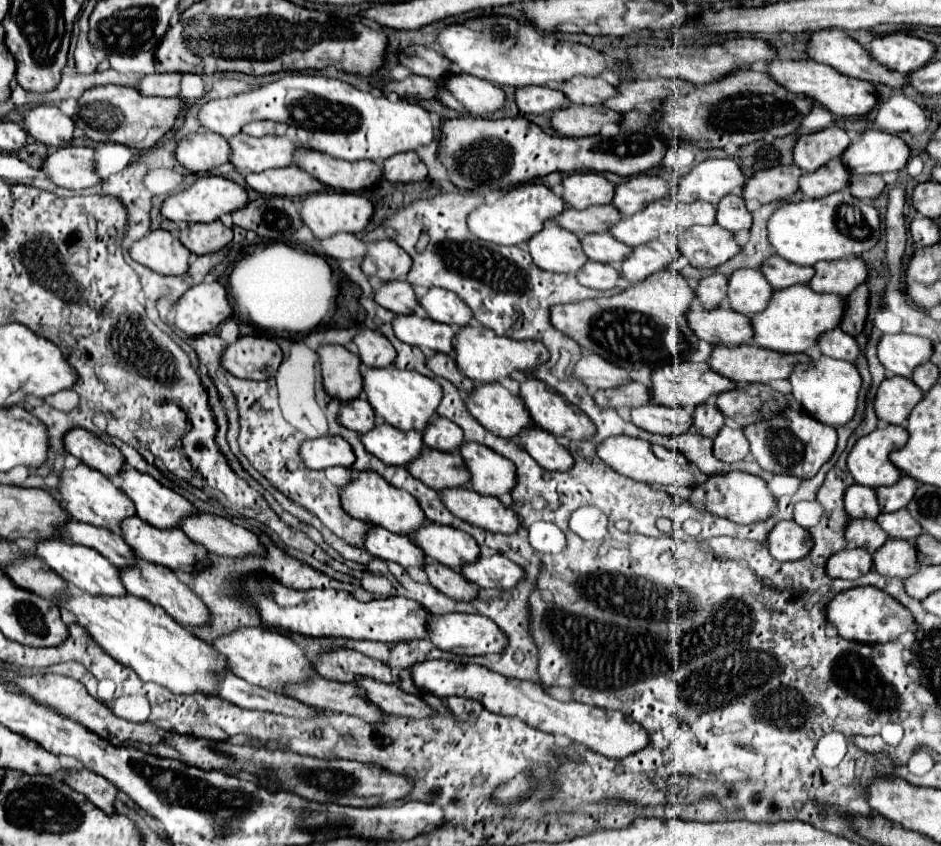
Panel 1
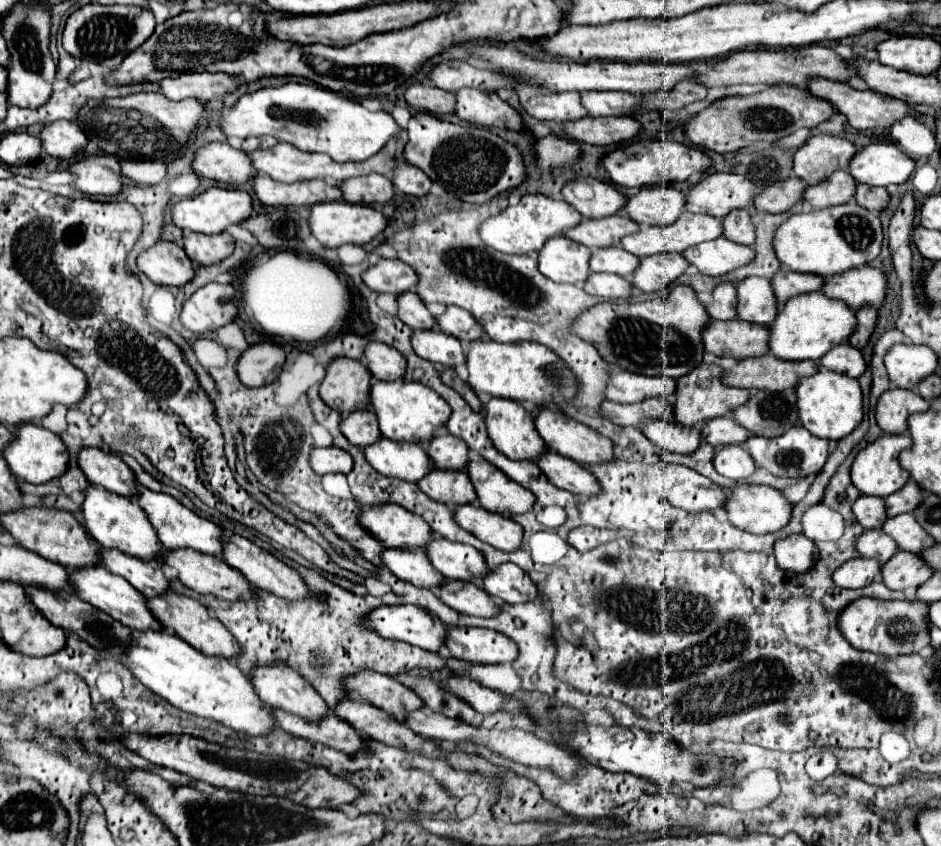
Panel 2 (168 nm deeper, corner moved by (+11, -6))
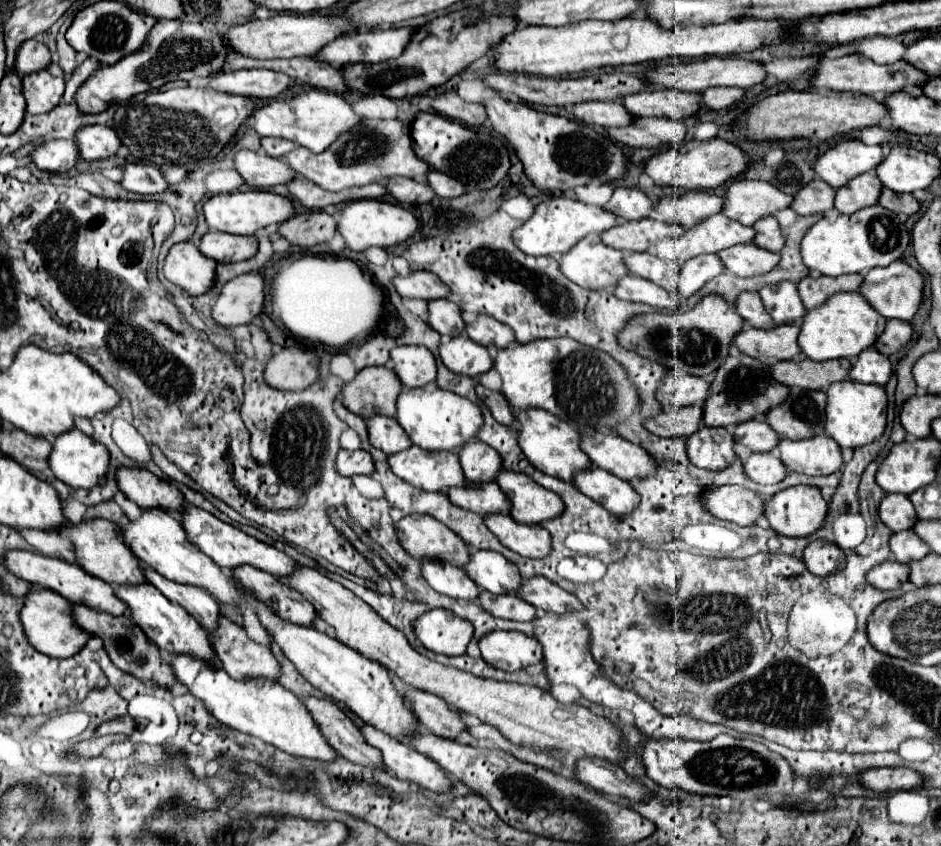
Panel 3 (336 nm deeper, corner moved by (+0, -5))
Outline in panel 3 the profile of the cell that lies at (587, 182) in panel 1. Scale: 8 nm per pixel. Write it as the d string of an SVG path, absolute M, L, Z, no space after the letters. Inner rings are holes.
M617 188L605 208L625 220L641 220L649 218L657 200L649 198L645 192L637 188Z

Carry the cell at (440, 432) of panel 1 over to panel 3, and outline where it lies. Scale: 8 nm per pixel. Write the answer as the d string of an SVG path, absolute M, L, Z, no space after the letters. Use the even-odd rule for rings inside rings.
M471 440L459 452L459 460L465 472L465 478L471 484L485 484L497 478L497 472L503 470L503 460L497 450L481 440Z

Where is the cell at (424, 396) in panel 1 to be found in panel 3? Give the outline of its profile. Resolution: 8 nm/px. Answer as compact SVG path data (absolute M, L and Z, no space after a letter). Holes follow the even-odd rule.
M427 386L415 390L403 388L397 400L397 422L409 434L413 444L419 448L435 450L435 452L441 450L459 452L461 446L465 446L481 430L483 414L479 406L473 404L469 398L441 390L439 386Z

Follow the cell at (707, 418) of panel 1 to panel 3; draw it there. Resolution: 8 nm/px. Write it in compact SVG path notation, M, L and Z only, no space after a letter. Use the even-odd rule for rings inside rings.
M765 420L743 422L735 426L733 434L737 436L739 444L745 444L753 452L771 452L781 440L781 436L769 424L765 424Z

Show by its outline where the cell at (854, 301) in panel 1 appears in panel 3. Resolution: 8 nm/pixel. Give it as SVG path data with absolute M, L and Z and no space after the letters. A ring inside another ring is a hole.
M887 320L887 326L885 326L885 334L877 340L875 348L885 354L885 356L891 356L895 352L899 352L901 348L905 348L909 344L913 336L913 328L911 324L905 324L901 320Z

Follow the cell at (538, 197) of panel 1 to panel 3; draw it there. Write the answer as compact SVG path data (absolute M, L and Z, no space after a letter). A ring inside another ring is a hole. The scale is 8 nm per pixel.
M553 196L541 204L537 204L533 218L529 218L521 228L517 228L517 232L513 232L513 236L515 236L515 244L525 254L561 256L561 254L569 252L569 248L573 248L587 234L603 234L605 230L609 230L617 224L619 224L619 218L605 208L585 204L579 200L571 200L571 198Z

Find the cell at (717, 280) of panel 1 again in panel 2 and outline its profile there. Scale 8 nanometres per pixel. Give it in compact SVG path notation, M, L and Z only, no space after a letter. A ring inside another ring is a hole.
M718 283L712 291L712 301L706 305L710 319L734 319L736 317L736 289L732 283Z

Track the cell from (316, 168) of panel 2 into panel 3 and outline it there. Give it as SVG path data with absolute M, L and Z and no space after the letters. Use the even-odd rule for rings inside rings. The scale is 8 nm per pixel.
M365 118L361 120L361 126L349 132L343 132L321 154L313 154L307 148L299 146L287 156L287 162L299 176L333 192L339 192L343 188L355 188L355 186L361 188L365 184L381 182L391 176L405 176L405 178L415 178L419 182L425 182L427 172L431 170L429 164L425 164L415 156L411 136L407 136L407 128L397 118L395 120ZM375 150L377 150L377 156L375 156Z

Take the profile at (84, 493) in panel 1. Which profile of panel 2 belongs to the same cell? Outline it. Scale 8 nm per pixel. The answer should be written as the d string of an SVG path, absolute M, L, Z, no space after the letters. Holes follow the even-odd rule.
M88 485L84 491L84 503L80 505L80 523L86 527L88 535L96 539L106 549L120 549L128 555L154 561L164 549L158 547L156 533L142 509L134 505L132 499L114 495L98 485Z

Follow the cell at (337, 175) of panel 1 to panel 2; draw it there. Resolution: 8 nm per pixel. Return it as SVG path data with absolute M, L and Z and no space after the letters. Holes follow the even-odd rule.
M380 173L350 177L336 187L342 191L342 199L348 203L384 203L394 195L392 181Z

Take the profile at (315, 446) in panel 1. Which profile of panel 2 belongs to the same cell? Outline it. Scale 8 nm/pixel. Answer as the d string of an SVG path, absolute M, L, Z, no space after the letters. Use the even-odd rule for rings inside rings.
M338 447L312 449L310 467L318 475L326 475L326 473L344 473L346 475L352 469L352 457L350 457L350 453L346 453Z

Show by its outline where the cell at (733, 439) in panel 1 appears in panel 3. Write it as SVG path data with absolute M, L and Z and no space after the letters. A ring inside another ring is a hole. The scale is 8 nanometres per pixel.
M759 452L751 454L745 462L745 472L751 476L753 482L759 484L777 484L785 480L787 468L781 464L779 456L775 452Z

